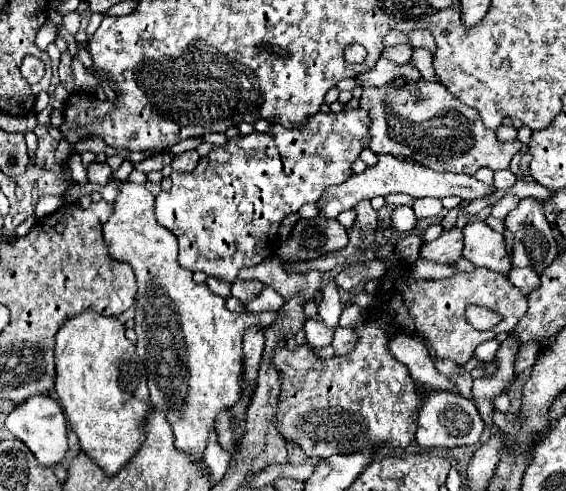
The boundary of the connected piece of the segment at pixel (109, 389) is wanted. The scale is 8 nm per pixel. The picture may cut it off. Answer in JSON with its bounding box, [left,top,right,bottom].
[55,309,151,475]

